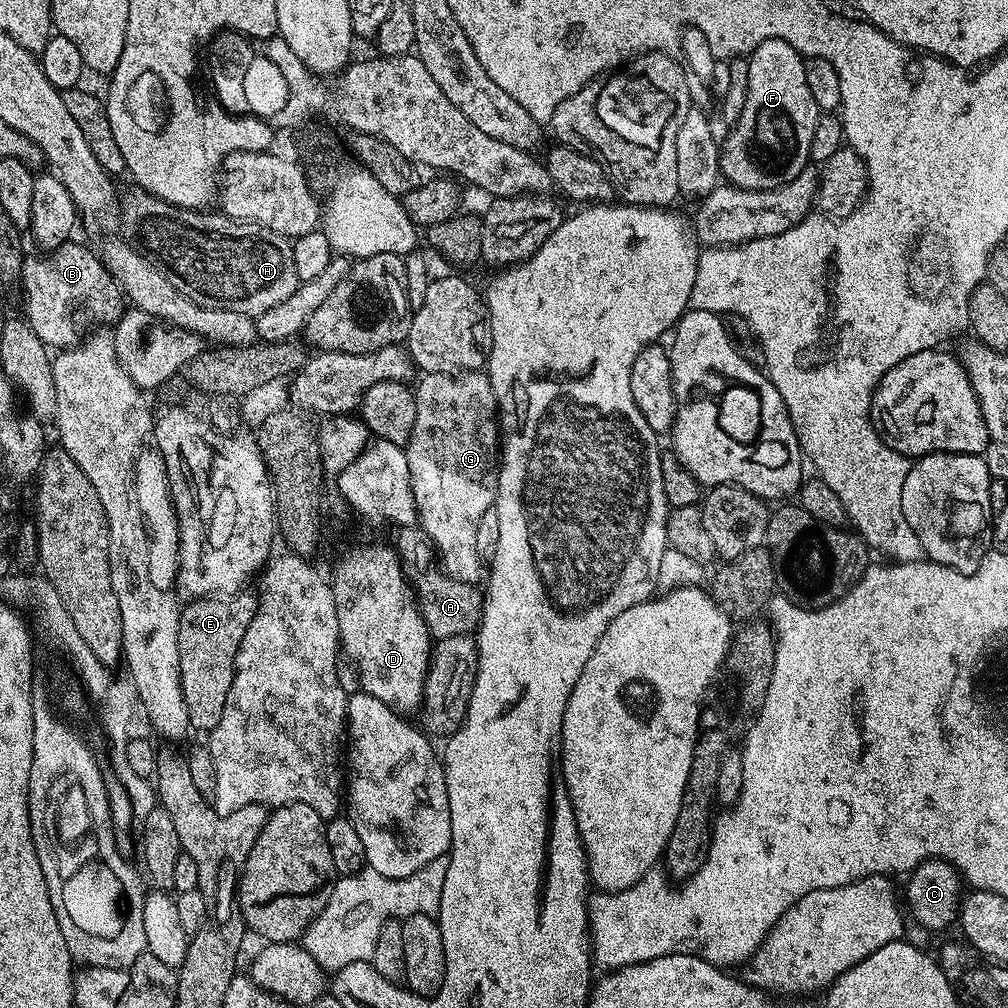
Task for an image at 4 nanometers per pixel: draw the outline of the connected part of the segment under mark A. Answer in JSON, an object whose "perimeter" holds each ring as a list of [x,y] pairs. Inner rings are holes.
{"perimeter":[[[415,523],[406,524],[395,529],[394,547],[408,583],[416,594],[416,603],[426,622],[428,632],[436,640],[445,640],[451,636],[463,636],[471,633],[479,625],[480,614],[484,611],[484,598],[481,589],[474,584],[455,580],[443,567],[438,566],[435,548],[423,528]]]}

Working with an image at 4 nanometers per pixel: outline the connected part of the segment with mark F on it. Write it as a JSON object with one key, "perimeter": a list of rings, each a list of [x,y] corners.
{"perimeter":[[[767,40],[747,57],[748,85],[746,106],[735,124],[727,129],[728,137],[720,144],[720,174],[731,187],[746,190],[770,190],[798,178],[810,164],[810,142],[814,142],[814,126],[818,126],[821,110],[806,86],[805,57],[790,42]]]}

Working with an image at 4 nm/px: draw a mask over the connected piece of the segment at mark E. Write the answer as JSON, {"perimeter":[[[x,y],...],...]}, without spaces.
{"perimeter":[[[241,590],[227,598],[205,598],[185,603],[180,609],[178,622],[178,654],[182,694],[186,698],[188,723],[201,734],[218,726],[222,710],[226,710],[226,694],[230,694],[236,673],[238,646],[246,635],[246,626],[256,613],[257,597]]]}

